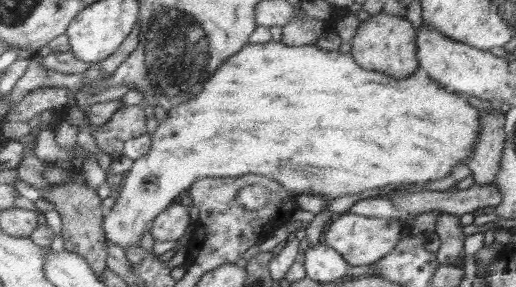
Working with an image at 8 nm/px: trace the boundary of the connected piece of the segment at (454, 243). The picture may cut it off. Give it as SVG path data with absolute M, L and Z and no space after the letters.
M444 212L437 215L433 233L440 239L440 246L435 253L439 264L454 265L460 255L463 255L462 242L465 235L461 232L461 225L457 216Z

